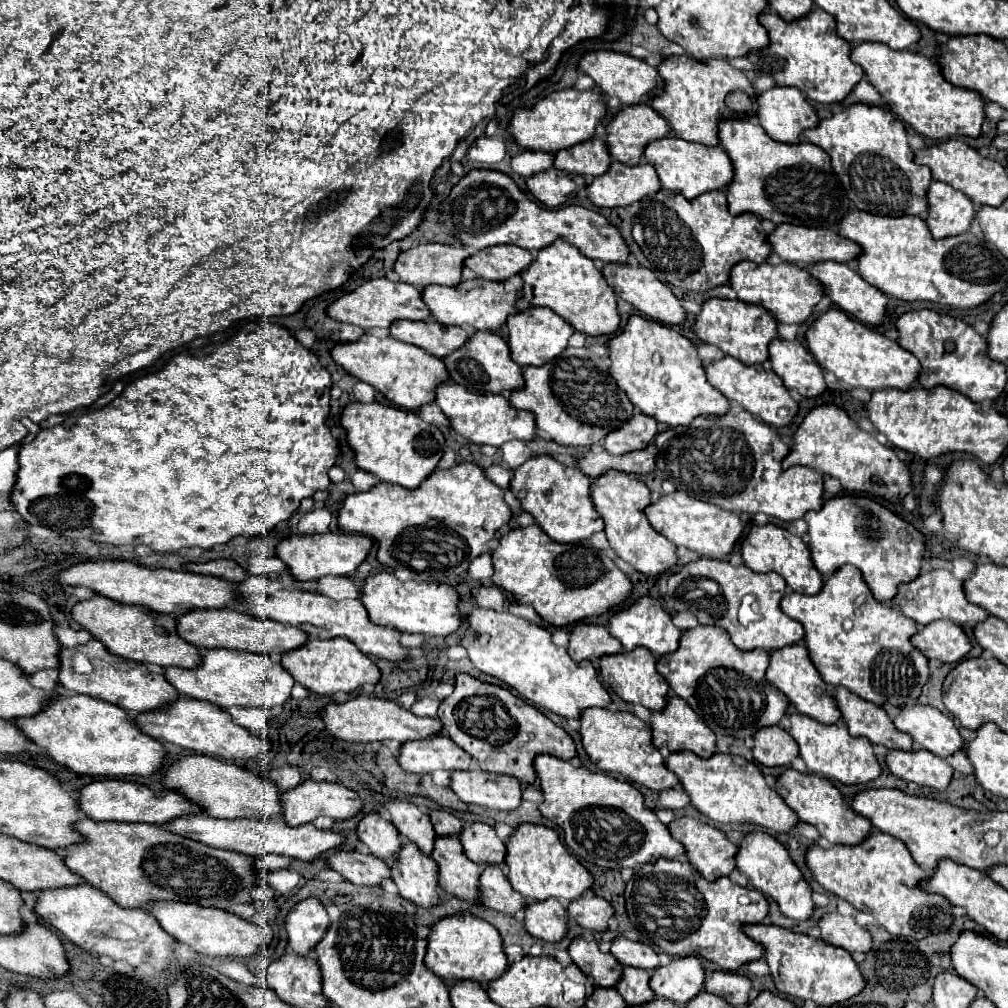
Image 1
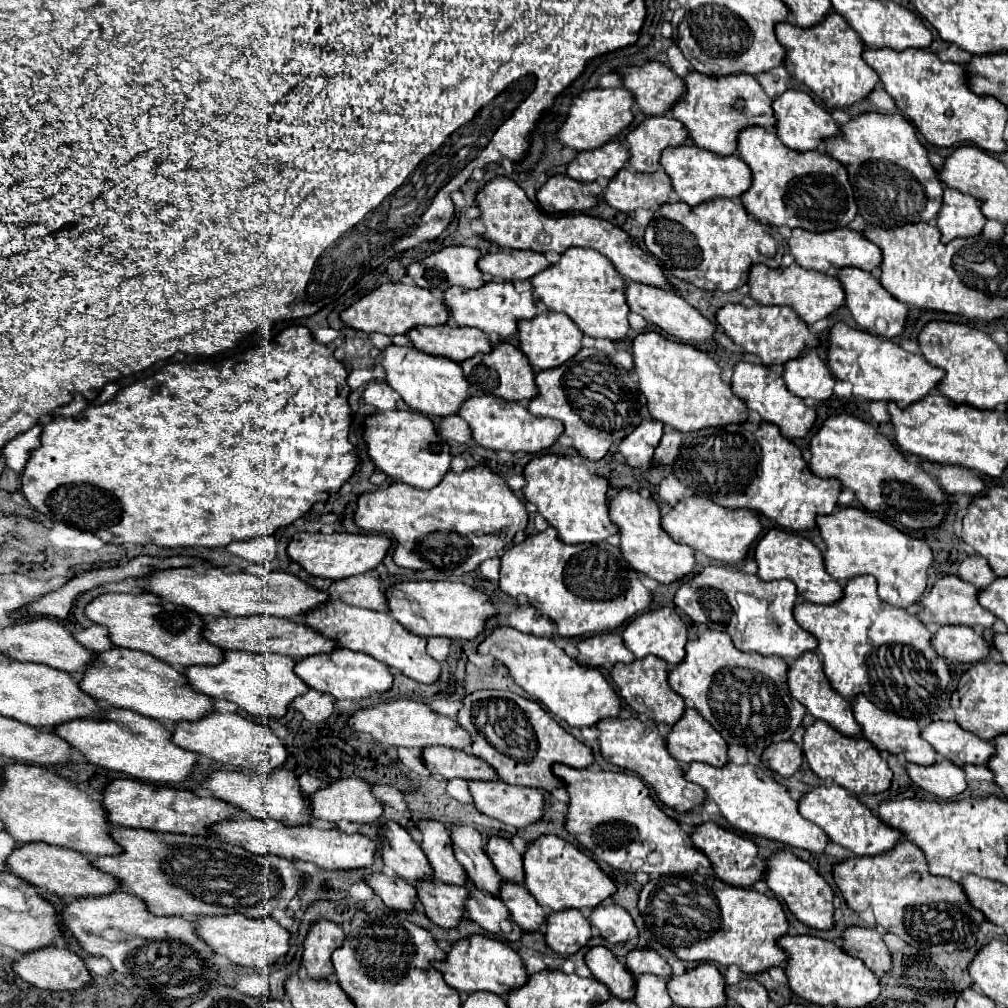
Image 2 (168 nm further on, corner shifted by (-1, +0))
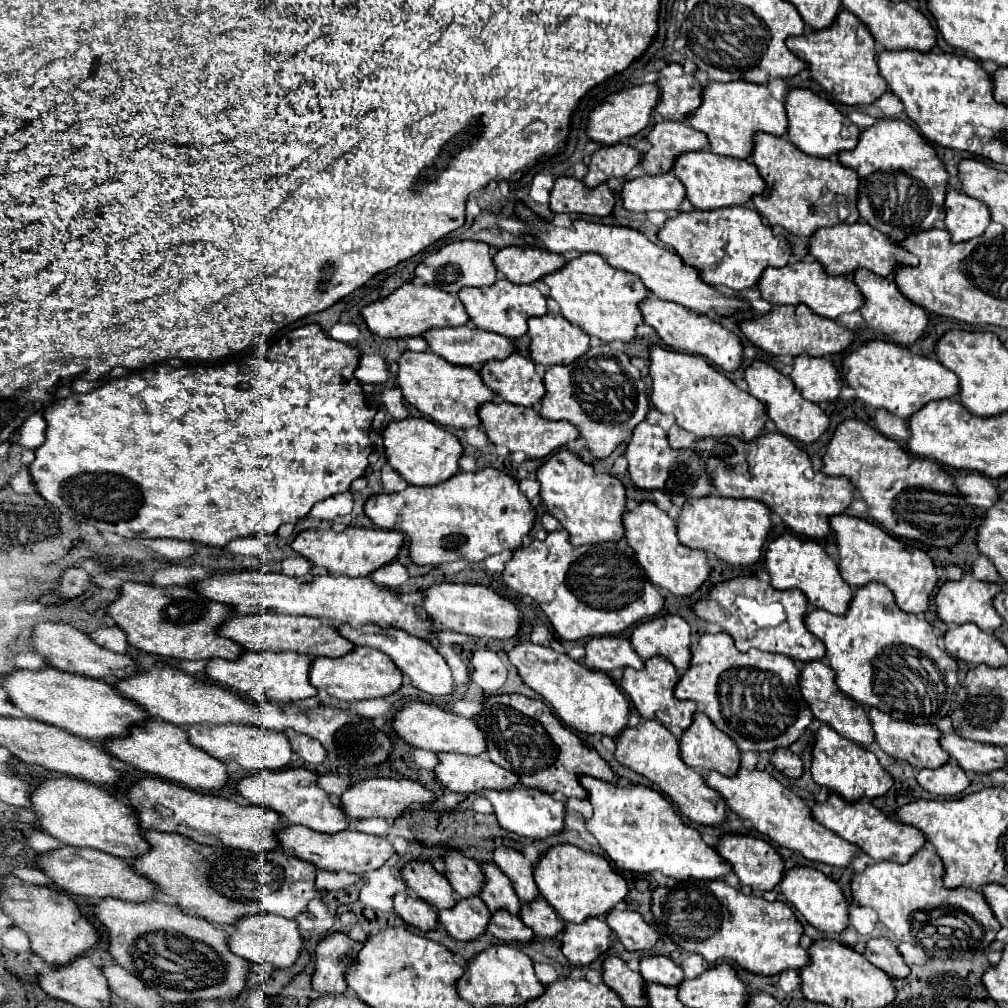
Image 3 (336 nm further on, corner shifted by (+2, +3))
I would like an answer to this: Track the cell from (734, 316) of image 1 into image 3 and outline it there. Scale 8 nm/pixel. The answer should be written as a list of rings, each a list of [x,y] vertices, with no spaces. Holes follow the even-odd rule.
[[[784,305],[784,307],[774,307],[766,315],[758,319],[746,319],[740,321],[740,331],[762,351],[772,353],[776,357],[780,355],[832,355],[844,351],[852,339],[854,333],[844,329],[842,325],[834,323],[832,319],[820,317],[812,313],[806,305]]]

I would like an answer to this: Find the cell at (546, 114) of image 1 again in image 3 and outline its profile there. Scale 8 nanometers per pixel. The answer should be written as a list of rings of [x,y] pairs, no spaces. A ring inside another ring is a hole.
[[[654,83],[610,93],[602,103],[596,103],[588,115],[588,125],[586,125],[588,139],[592,139],[598,145],[614,145],[626,137],[640,133],[648,125],[656,101],[658,101],[658,87]]]

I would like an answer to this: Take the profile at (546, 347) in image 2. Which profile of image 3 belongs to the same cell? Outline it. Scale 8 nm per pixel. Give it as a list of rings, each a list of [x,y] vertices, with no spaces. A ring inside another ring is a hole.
[[[542,315],[528,321],[530,357],[534,363],[552,367],[558,363],[572,363],[588,351],[588,335],[568,323],[562,315]]]

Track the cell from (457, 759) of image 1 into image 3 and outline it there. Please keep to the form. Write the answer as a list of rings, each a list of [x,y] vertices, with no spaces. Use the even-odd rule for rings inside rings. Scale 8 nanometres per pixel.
[[[438,753],[440,763],[434,767],[438,781],[458,793],[472,793],[482,789],[510,789],[518,777],[490,759],[462,753]]]

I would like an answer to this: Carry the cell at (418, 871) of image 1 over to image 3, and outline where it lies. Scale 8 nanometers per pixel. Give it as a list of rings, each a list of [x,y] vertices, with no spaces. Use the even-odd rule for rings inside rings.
[[[474,895],[472,899],[460,899],[454,909],[440,909],[438,921],[446,927],[448,935],[460,941],[470,941],[486,931],[490,911],[484,901]]]

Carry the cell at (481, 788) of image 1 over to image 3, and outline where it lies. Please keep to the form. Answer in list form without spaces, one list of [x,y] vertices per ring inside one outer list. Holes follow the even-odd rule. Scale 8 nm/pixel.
[[[514,785],[514,789],[504,789],[504,791],[494,791],[494,789],[484,789],[482,795],[492,803],[494,815],[506,831],[518,833],[522,837],[532,837],[532,839],[544,839],[548,835],[558,833],[564,827],[564,803],[552,799],[552,795],[540,791],[540,789],[526,789],[522,785]]]

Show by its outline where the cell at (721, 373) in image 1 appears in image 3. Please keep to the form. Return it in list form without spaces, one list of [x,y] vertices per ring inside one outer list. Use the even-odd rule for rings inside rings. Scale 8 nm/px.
[[[760,359],[752,361],[744,369],[744,381],[748,385],[748,393],[766,405],[766,413],[774,421],[778,433],[792,437],[796,441],[802,441],[802,443],[812,443],[828,429],[828,417],[824,415],[824,411],[816,403],[806,401],[794,389],[792,381],[786,375],[782,375],[778,369],[774,369],[772,365],[768,365]]]

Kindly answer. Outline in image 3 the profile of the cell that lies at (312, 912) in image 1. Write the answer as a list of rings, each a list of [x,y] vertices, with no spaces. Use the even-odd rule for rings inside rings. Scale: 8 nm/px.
[[[328,933],[316,945],[316,967],[312,973],[312,987],[320,995],[344,993],[348,989],[344,981],[346,959],[352,959],[360,951],[360,943],[352,941],[346,933]]]

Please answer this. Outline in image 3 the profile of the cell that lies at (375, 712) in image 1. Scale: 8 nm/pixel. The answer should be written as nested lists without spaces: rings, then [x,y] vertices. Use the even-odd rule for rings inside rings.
[[[408,701],[400,711],[396,711],[392,719],[392,731],[408,745],[418,749],[430,749],[434,753],[454,751],[454,753],[466,753],[466,755],[482,755],[486,751],[484,733],[478,729],[474,719],[454,715],[450,711],[444,711],[436,705],[428,705],[422,701]]]

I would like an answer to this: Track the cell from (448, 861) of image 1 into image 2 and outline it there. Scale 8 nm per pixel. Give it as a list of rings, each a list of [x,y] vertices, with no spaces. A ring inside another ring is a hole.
[[[467,884],[467,890],[471,892],[467,900],[467,914],[473,922],[505,942],[515,942],[523,936],[523,928],[511,920],[509,910],[499,898],[493,900],[493,896],[481,896],[473,884]]]

